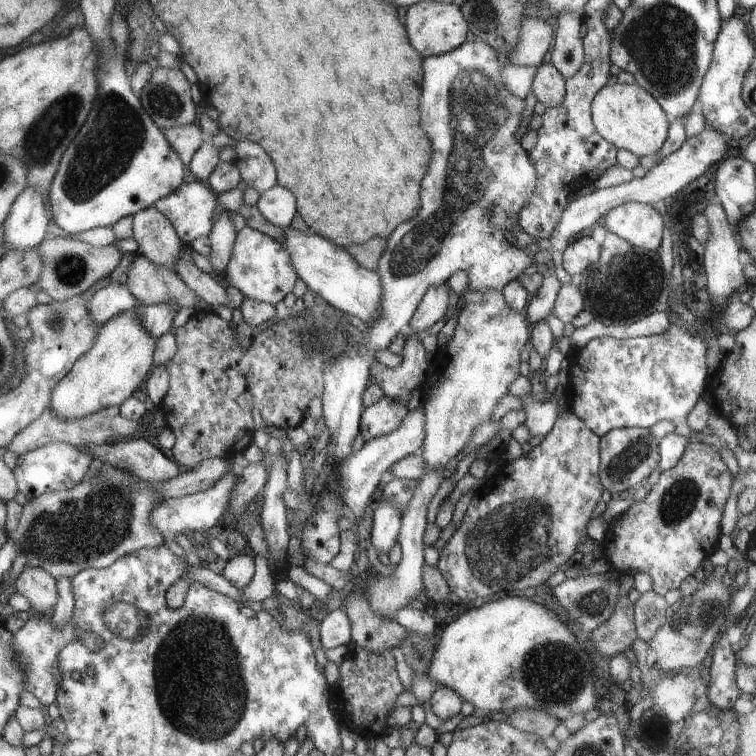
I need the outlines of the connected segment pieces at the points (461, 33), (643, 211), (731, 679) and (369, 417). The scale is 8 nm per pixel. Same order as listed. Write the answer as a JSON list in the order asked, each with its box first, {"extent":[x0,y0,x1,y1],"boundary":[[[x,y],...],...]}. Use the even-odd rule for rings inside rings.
[{"extent":[404,1,469,58],"boundary":[[[420,1],[408,7],[404,18],[406,30],[410,30],[410,42],[418,46],[423,58],[444,54],[467,41],[469,23],[462,11],[458,5],[438,1]]]},{"extent":[604,202,665,250],"boundary":[[[627,202],[611,208],[604,222],[606,230],[646,250],[660,248],[662,234],[665,234],[665,221],[660,212],[650,210],[648,203]]]},{"extent":[707,630,742,709],"boundary":[[[725,630],[722,631],[721,638],[716,642],[713,651],[707,693],[709,702],[719,709],[732,709],[742,691],[736,685],[735,653],[730,647]]]},{"extent":[360,395,409,442],"boundary":[[[388,395],[382,397],[361,414],[360,433],[365,442],[384,437],[398,429],[409,414],[404,403]]]}]

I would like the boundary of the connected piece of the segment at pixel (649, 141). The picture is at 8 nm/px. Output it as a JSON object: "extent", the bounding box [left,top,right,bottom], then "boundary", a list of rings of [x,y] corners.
{"extent":[593,83,668,158],"boundary":[[[638,83],[605,86],[593,98],[593,122],[606,140],[618,150],[626,149],[642,158],[658,152],[668,134],[668,116],[660,103]]]}

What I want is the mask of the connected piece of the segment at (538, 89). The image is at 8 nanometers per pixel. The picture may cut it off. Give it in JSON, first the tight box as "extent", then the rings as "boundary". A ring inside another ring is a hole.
{"extent":[531,63,568,107],"boundary":[[[542,63],[537,68],[531,91],[546,107],[555,107],[565,100],[568,84],[564,76],[552,63]]]}

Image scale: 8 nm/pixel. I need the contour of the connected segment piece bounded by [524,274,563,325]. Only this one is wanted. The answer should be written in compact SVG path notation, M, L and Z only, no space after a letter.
M556 274L545 276L542 286L533 294L528 301L524 312L529 314L529 321L532 325L544 321L546 316L553 311L555 300L562 282L556 277Z

